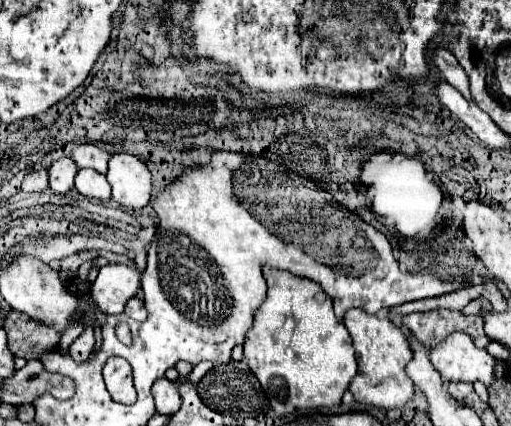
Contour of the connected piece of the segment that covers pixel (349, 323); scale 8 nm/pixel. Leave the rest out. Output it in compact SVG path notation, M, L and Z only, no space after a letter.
M349 310L345 316L345 328L353 338L353 348L359 362L359 374L353 378L349 390L359 404L377 406L385 410L403 408L415 396L411 378L405 374L405 366L413 358L413 348L407 334L385 316L365 314L363 310Z

